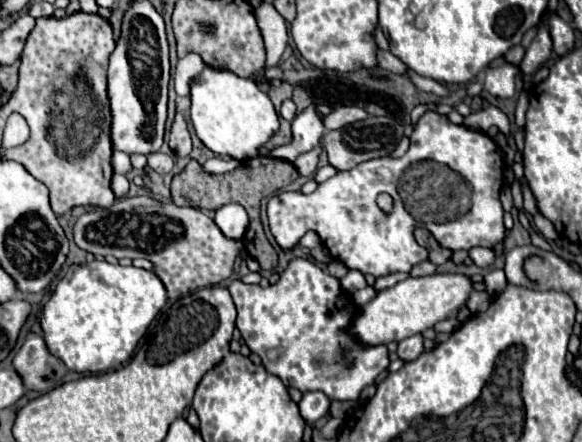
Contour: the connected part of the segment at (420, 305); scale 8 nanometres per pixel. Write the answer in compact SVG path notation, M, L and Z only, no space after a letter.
M435 273L429 277L407 277L397 285L383 289L377 297L363 305L351 333L365 345L379 345L391 341L403 341L415 333L431 329L435 323L455 317L465 307L473 291L473 281L461 273Z

